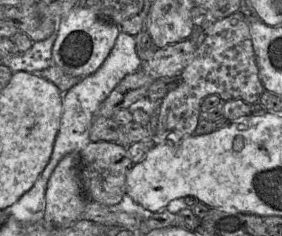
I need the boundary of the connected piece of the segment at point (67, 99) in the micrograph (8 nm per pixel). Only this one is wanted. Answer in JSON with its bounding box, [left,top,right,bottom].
[17,30,143,213]

